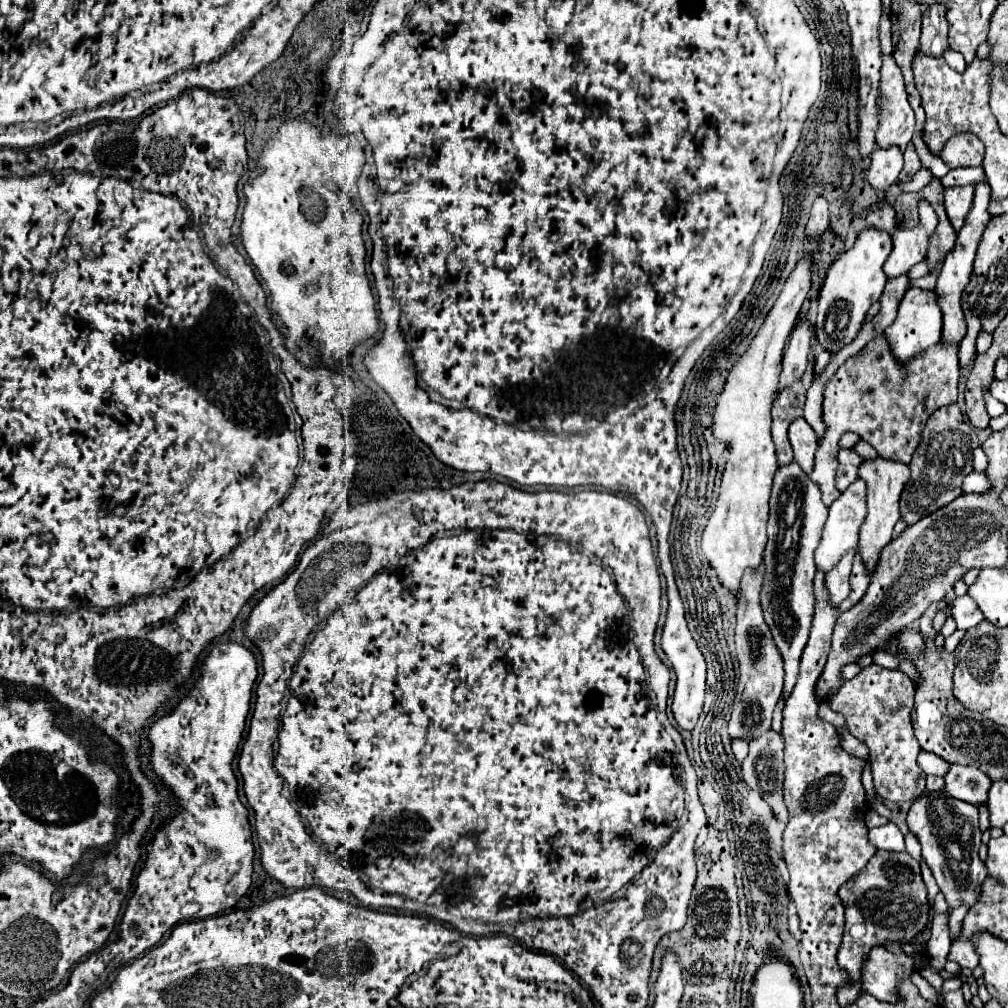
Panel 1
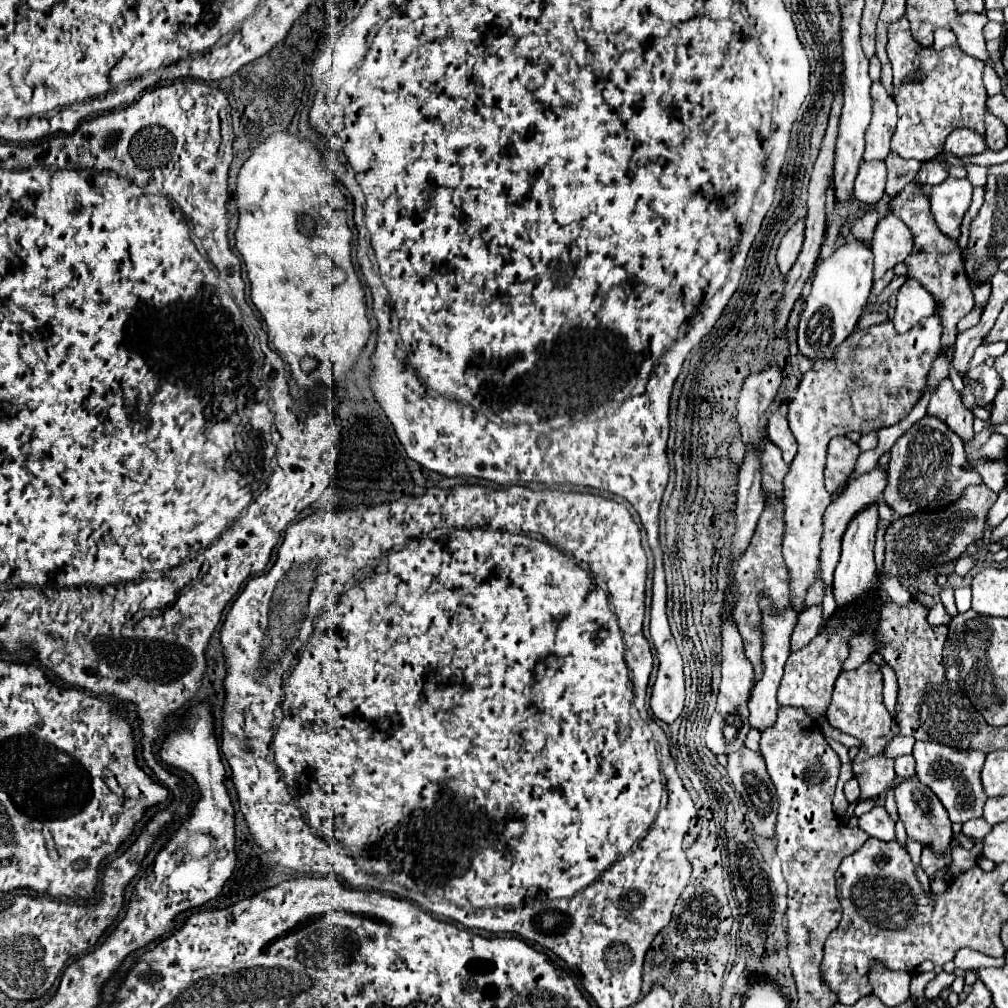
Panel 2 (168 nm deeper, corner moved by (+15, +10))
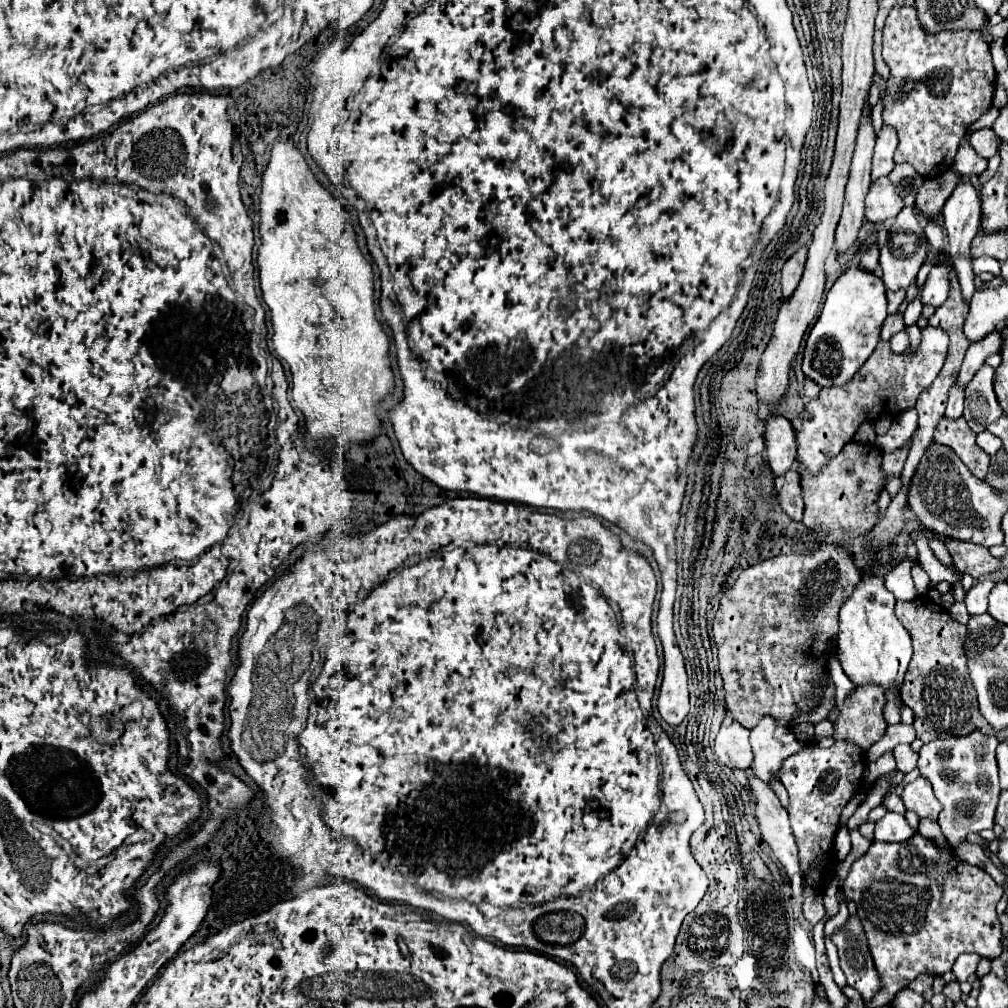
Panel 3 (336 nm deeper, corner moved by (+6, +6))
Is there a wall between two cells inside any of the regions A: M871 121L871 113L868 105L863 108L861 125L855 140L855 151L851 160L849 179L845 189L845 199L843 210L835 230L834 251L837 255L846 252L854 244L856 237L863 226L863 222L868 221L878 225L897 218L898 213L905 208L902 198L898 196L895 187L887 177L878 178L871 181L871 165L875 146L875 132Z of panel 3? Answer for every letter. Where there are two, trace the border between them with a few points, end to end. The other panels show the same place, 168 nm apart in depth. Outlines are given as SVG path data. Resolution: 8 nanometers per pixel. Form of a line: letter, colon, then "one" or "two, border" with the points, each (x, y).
A: two, border (872, 181), (864, 199), (865, 219)

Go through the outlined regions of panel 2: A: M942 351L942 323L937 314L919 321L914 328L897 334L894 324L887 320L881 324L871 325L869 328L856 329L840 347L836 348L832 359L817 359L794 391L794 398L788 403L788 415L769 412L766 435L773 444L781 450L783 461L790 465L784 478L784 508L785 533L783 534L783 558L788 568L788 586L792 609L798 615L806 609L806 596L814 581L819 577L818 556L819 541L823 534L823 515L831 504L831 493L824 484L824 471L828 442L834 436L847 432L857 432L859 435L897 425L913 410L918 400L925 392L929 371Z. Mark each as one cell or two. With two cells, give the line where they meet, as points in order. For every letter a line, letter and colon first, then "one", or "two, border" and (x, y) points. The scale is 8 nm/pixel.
A: two, border (786, 415), (788, 428), (797, 444), (797, 451), (790, 461), (790, 465)

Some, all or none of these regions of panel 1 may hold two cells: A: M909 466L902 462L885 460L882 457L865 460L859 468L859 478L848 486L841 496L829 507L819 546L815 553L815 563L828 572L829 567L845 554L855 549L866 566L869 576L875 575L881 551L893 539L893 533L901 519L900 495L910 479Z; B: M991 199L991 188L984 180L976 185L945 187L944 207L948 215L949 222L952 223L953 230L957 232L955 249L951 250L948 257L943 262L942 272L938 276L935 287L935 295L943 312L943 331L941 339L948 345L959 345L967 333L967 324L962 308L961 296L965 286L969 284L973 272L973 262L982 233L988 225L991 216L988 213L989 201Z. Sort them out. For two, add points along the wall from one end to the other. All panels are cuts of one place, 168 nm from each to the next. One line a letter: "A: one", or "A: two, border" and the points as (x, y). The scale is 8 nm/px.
A: two, border (859, 478), (863, 479), (866, 487), (866, 510), (856, 535), (855, 549)
B: two, border (975, 185), (971, 208), (967, 213), (965, 224), (958, 233)

